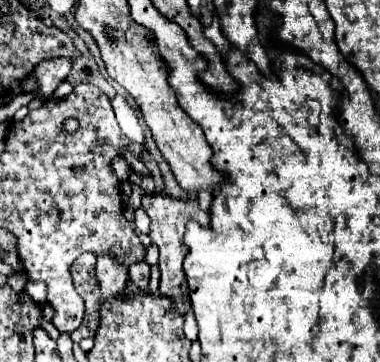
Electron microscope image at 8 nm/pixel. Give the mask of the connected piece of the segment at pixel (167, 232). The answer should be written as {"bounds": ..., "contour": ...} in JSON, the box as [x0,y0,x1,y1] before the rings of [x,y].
{"bounds":[142,196,210,316],"contour":[[[146,196],[142,200],[142,208],[150,218],[150,238],[152,242],[160,248],[160,294],[168,296],[174,302],[172,312],[186,316],[190,312],[190,304],[188,304],[188,290],[186,290],[186,276],[184,276],[184,268],[182,268],[182,260],[188,254],[188,246],[184,244],[184,232],[186,232],[186,224],[188,220],[196,220],[200,226],[208,226],[210,224],[210,216],[208,212],[200,210],[198,202],[194,200],[174,200],[168,196]]]}

